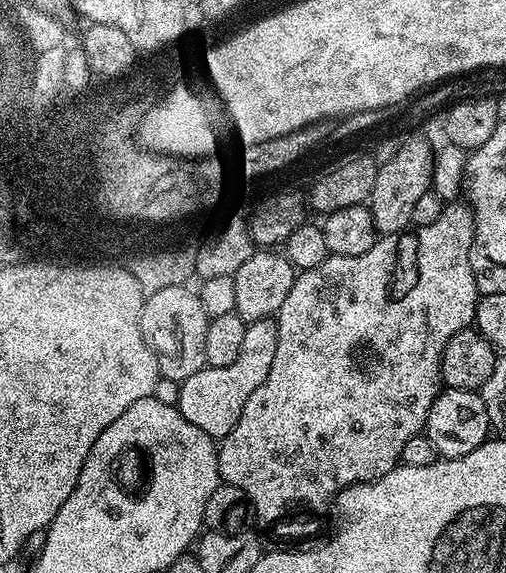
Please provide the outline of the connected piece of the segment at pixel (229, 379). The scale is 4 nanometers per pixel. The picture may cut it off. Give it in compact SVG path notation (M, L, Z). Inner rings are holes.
M274 318L262 319L256 323L247 324L245 342L241 345L241 353L237 353L237 361L220 367L203 367L193 377L178 384L179 400L177 406L181 417L197 425L206 435L216 441L224 437L237 425L241 417L241 409L245 409L245 401L253 397L253 389L269 377L269 369L273 369L273 356L277 354L278 322Z

